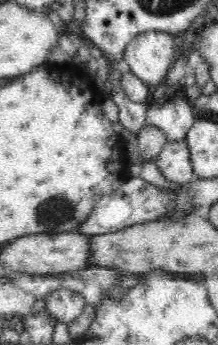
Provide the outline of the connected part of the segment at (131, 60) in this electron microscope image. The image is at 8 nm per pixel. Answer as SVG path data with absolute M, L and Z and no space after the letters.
M153 30L133 38L125 48L123 60L139 80L159 85L164 82L176 60L173 52L173 36Z

